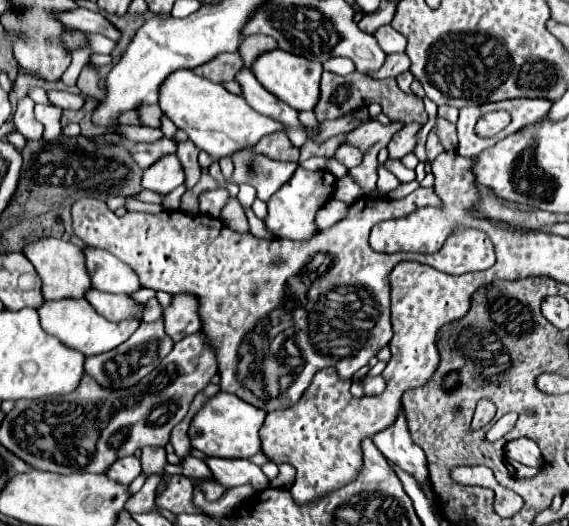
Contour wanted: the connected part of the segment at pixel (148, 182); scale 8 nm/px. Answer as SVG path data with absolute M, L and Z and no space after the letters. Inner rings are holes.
M163 156L159 162L155 162L151 168L147 168L143 172L141 184L145 190L157 192L161 196L169 194L171 190L175 190L177 186L181 186L185 180L181 162L177 160L177 156Z

